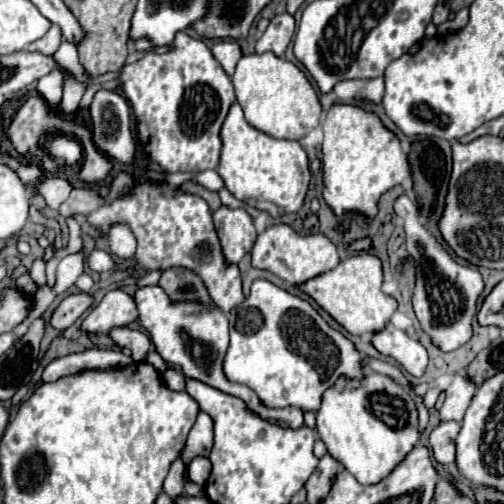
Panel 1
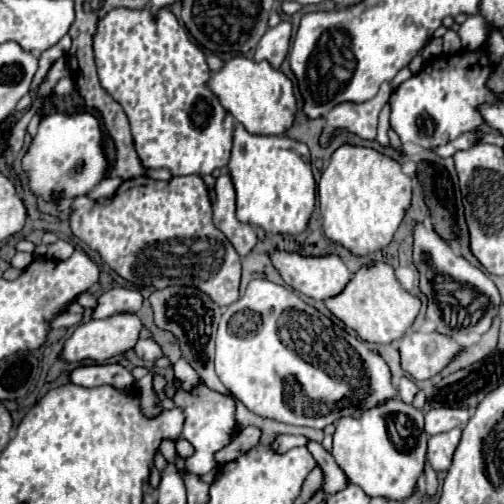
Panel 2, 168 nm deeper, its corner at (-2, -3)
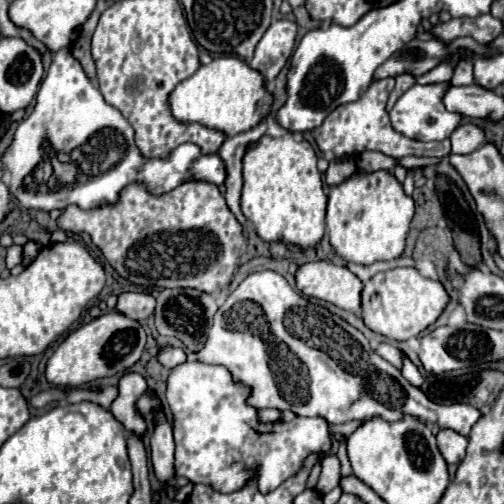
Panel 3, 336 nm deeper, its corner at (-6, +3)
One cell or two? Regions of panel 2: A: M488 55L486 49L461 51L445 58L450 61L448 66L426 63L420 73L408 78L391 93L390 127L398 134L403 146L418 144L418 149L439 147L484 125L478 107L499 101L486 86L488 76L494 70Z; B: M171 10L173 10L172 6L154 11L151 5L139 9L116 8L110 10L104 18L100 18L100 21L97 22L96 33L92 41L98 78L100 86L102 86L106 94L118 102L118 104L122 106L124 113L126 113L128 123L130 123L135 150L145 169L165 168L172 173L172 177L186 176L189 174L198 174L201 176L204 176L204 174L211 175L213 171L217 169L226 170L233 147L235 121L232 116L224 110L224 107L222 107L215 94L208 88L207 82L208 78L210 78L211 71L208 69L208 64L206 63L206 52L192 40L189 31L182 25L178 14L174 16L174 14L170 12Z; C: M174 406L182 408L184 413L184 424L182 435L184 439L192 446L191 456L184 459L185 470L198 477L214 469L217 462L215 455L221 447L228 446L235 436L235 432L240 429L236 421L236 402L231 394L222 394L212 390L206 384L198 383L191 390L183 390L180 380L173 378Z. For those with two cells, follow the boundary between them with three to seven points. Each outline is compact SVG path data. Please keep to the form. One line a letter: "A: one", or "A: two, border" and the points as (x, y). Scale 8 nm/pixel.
A: one
B: one
C: one

